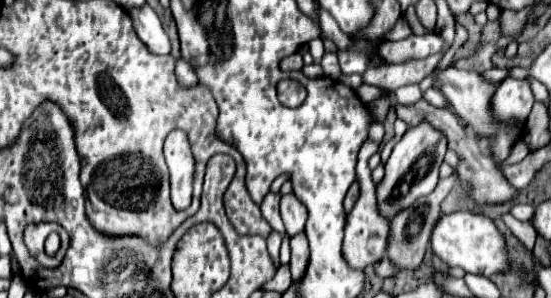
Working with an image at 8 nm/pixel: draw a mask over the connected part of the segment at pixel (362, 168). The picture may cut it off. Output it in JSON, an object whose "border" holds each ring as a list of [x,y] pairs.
{"border":[[[365,141],[361,151],[359,151],[359,161],[357,161],[357,181],[361,185],[361,195],[353,207],[353,211],[347,215],[345,223],[345,237],[343,237],[343,257],[353,269],[363,269],[367,265],[377,263],[387,247],[387,235],[389,235],[389,221],[381,219],[377,211],[377,199],[375,199],[375,183],[371,179],[371,169],[369,169],[369,157],[379,151],[379,145],[373,141]]]}

